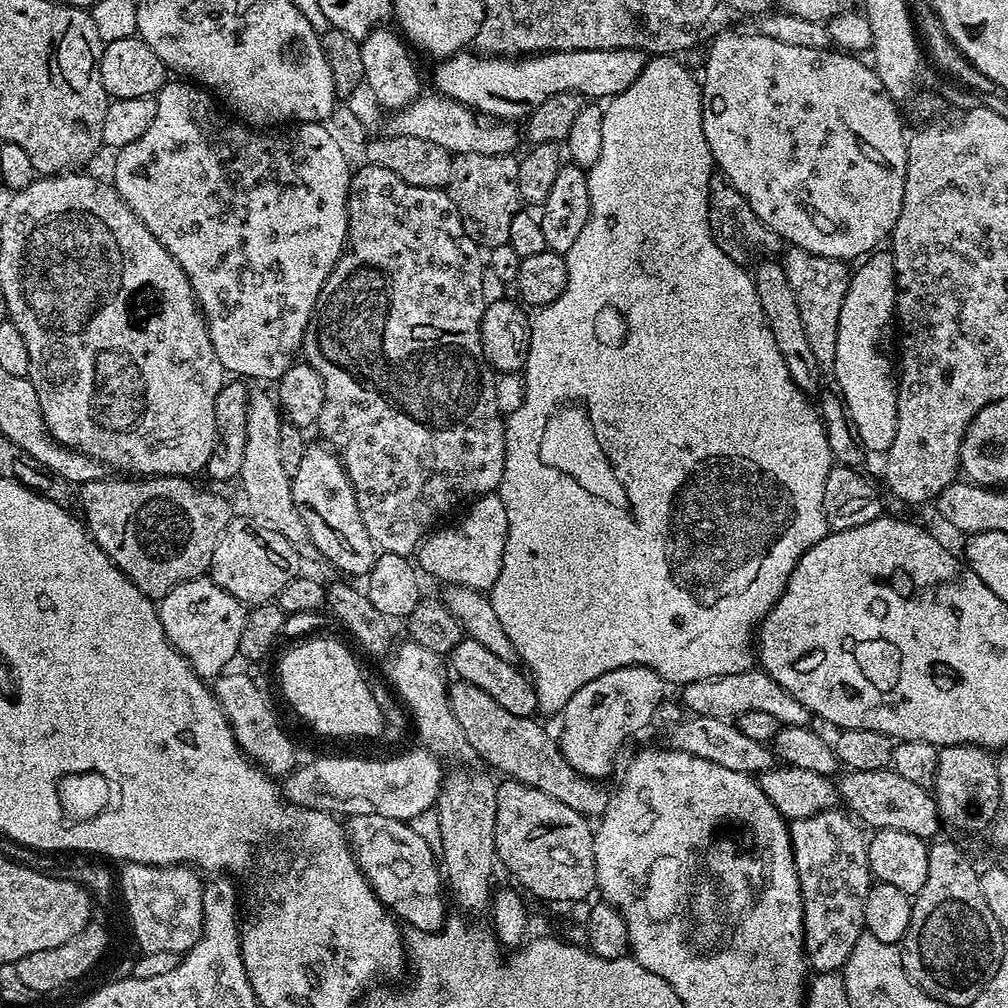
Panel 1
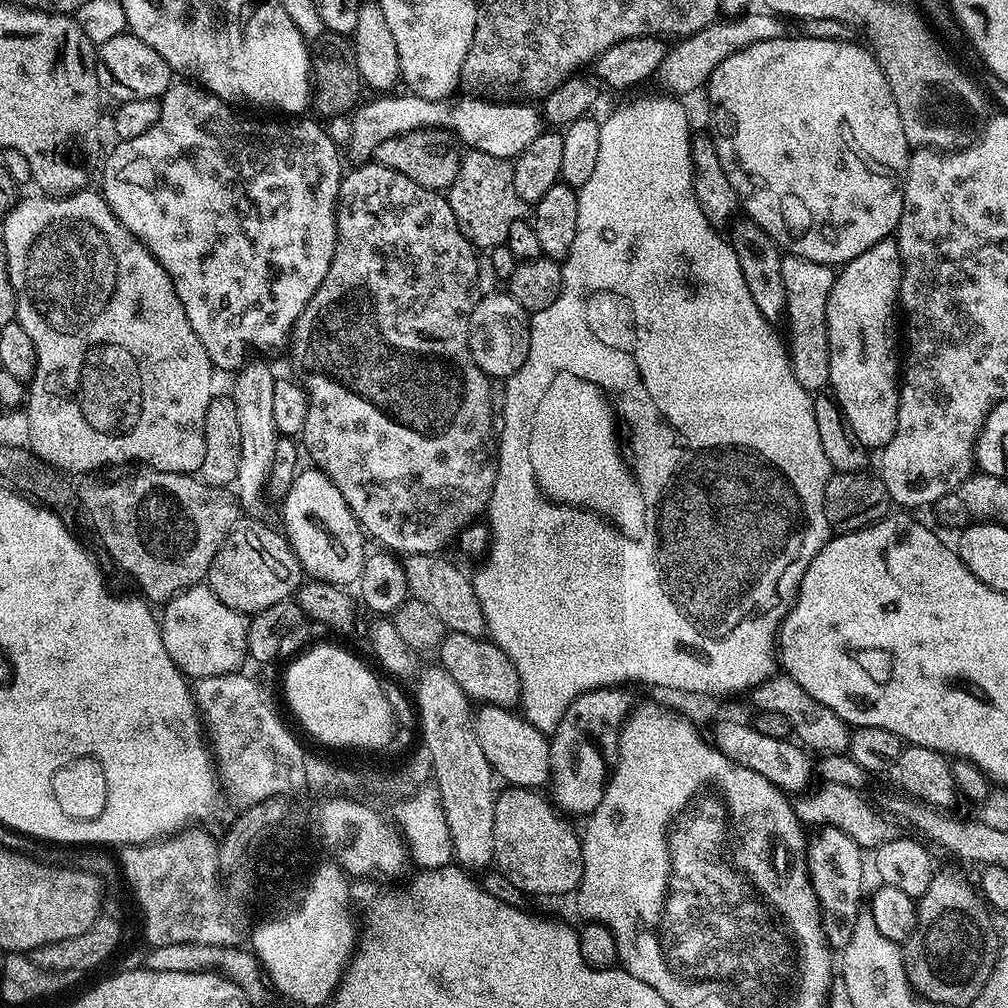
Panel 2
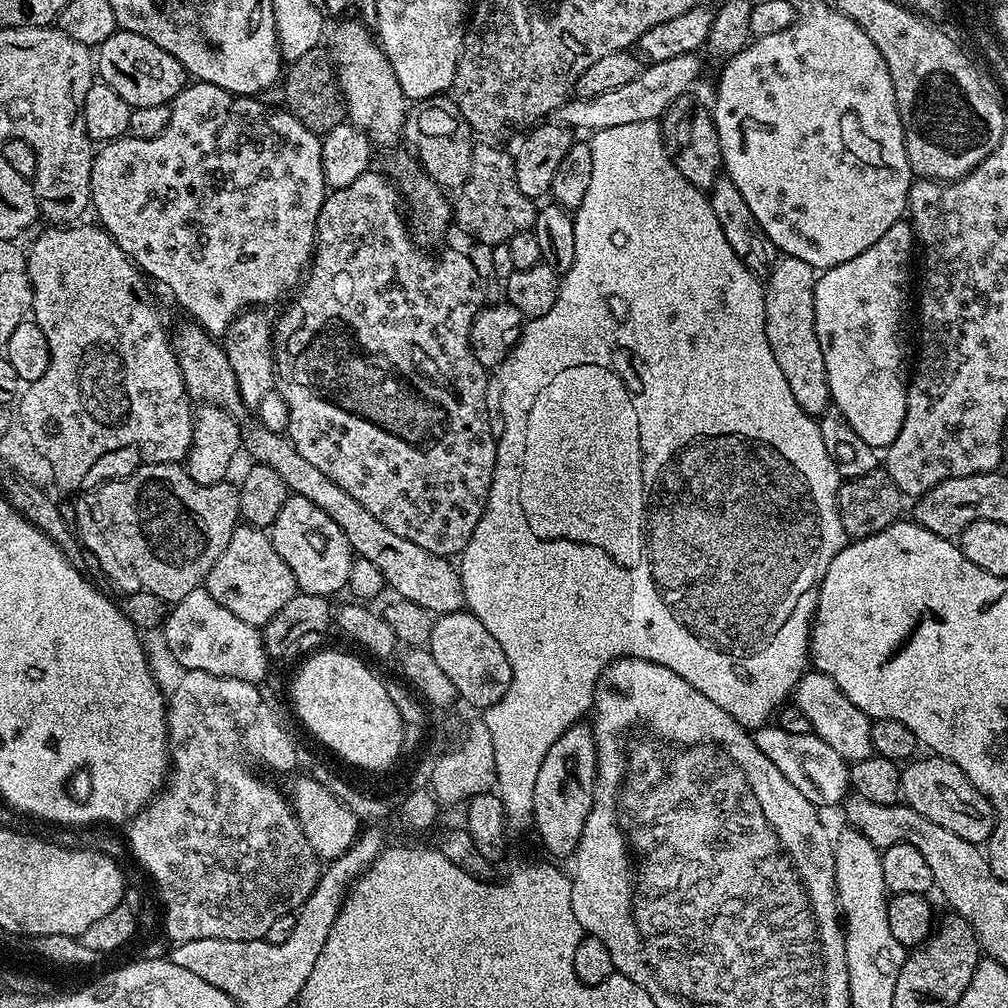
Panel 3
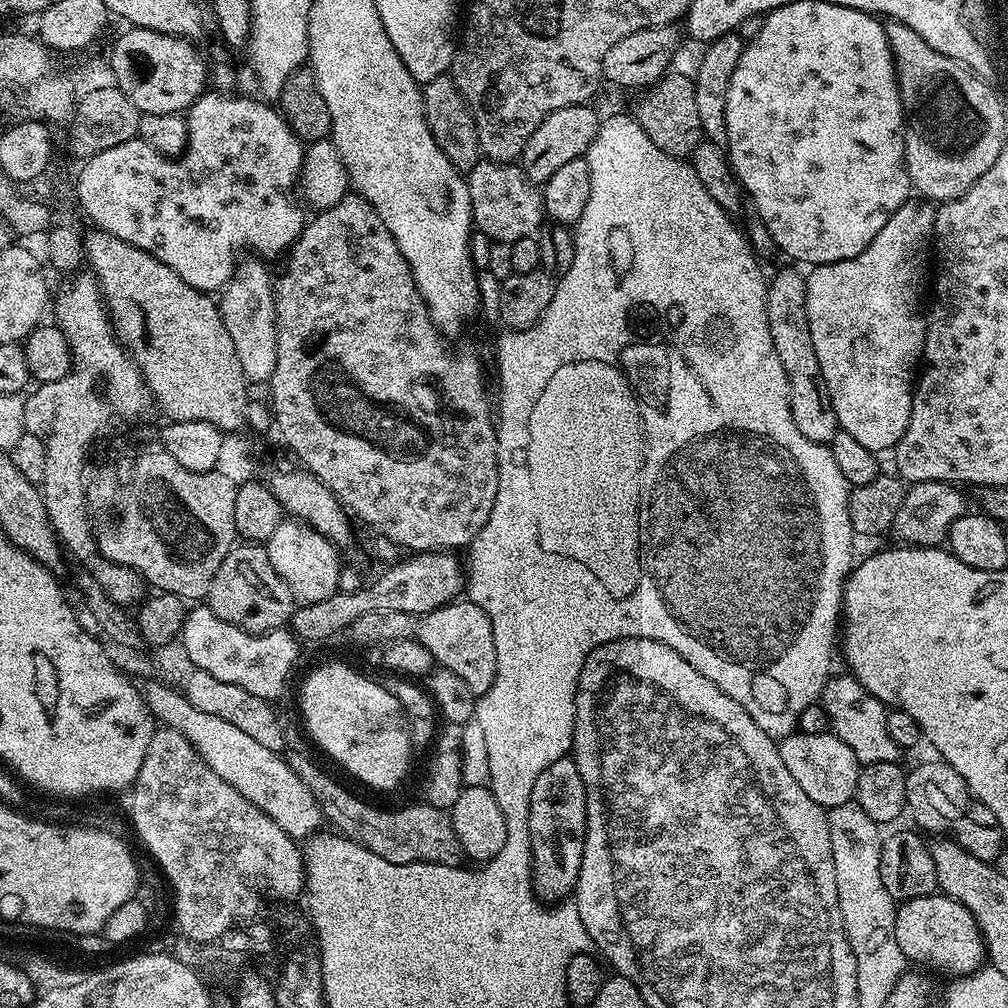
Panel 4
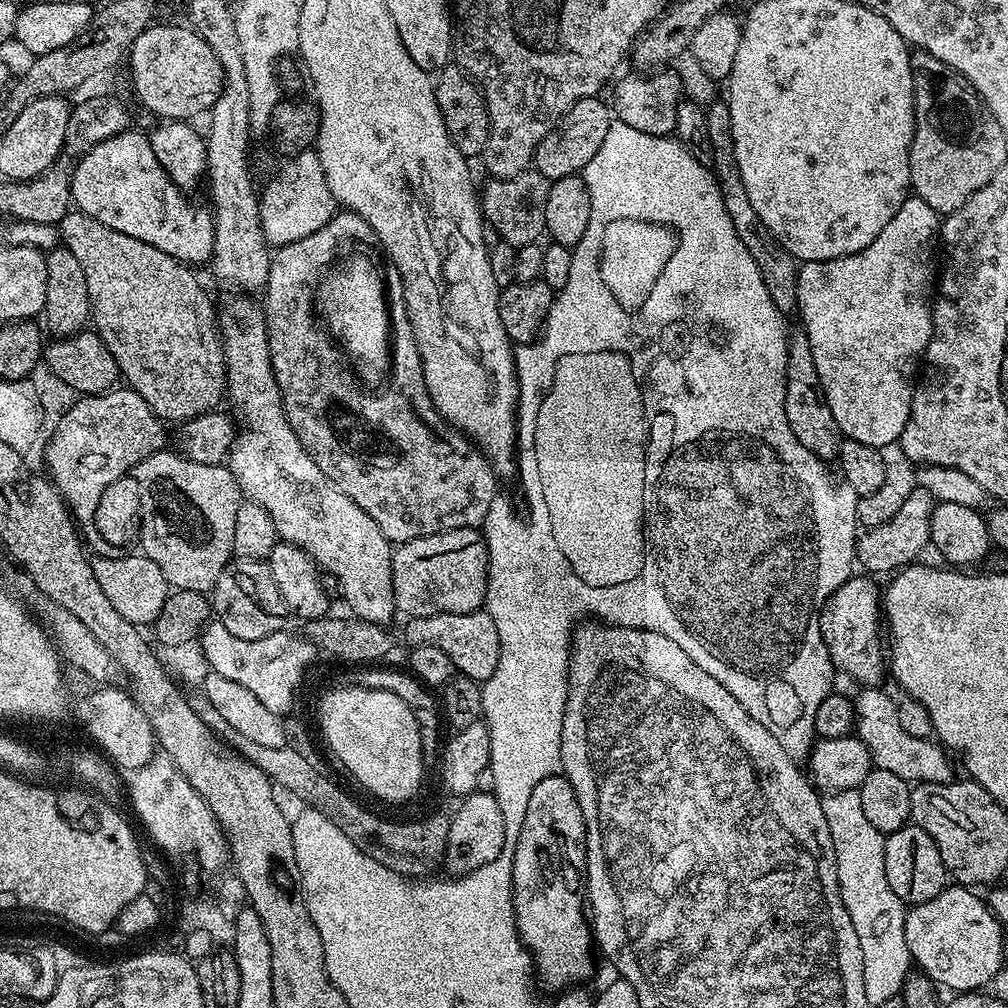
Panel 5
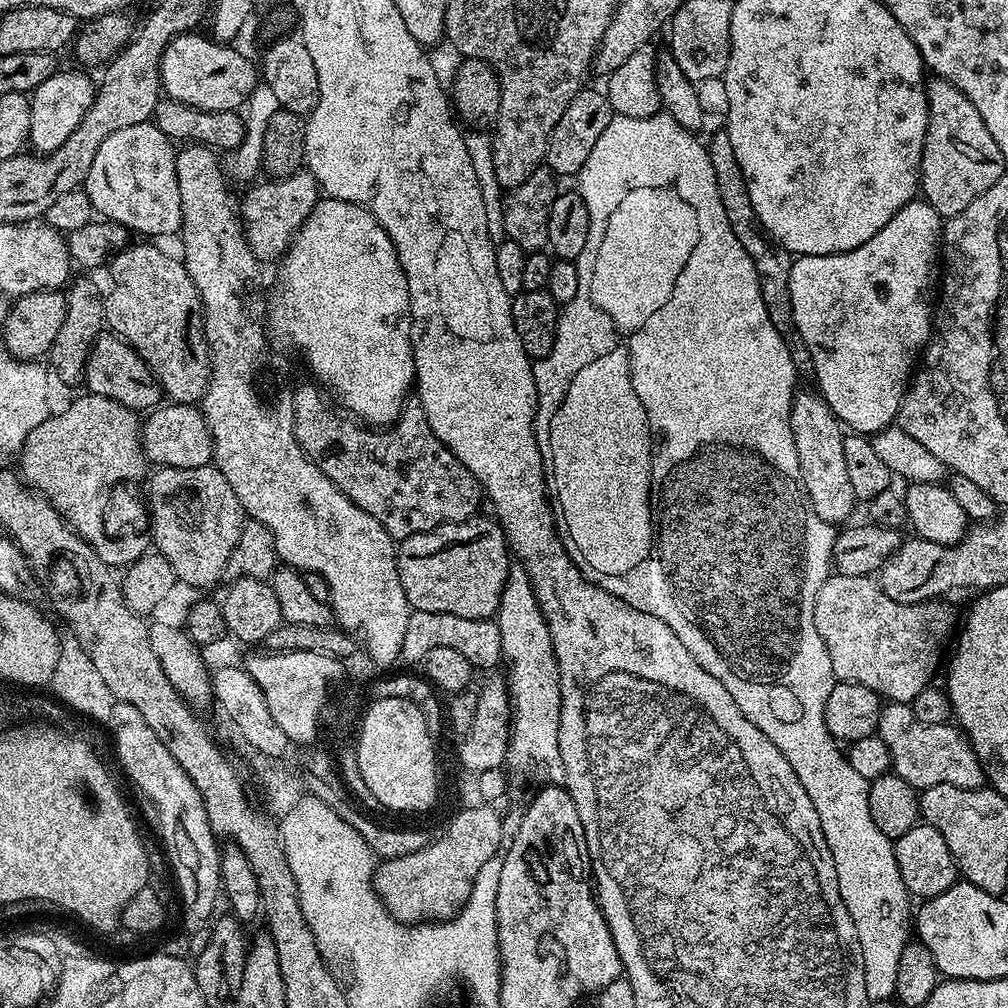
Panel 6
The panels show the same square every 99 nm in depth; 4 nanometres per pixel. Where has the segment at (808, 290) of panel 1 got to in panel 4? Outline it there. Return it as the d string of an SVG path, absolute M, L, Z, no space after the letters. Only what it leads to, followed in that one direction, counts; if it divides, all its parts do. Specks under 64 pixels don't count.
M784 268L768 280L766 318L770 322L770 338L774 338L778 362L782 362L782 370L786 370L788 375L788 397L794 426L798 426L810 442L831 445L838 425L826 382L822 378L822 366L818 366L818 354L814 354L814 338L810 338L810 322L806 318L806 276L803 271L800 273Z

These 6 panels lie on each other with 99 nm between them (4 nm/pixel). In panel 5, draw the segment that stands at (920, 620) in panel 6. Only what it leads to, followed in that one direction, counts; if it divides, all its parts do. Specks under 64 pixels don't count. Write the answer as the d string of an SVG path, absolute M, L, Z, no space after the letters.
M856 574L834 592L820 608L819 634L833 667L857 680L860 686L880 686L886 680L886 648L882 643L882 592L875 579Z

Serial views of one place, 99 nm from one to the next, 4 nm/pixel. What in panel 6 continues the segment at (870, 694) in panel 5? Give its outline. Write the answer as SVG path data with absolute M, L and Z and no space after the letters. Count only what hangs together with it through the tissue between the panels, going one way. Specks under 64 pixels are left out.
M885 703L880 710L878 735L882 742L886 742L886 750L890 750L891 771L918 790L943 784L979 788L985 783L986 772L982 761L963 731L951 723L926 726L926 722L918 722L911 704Z

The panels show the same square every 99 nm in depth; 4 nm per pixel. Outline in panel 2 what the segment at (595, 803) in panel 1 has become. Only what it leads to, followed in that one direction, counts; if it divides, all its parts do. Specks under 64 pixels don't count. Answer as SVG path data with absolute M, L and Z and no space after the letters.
M484 706L475 713L474 719L478 746L482 746L486 762L490 762L493 773L499 779L501 776L505 780L505 785L540 790L543 784L545 787L549 783L552 775L548 749L550 740L545 733L536 729L523 715L507 708Z

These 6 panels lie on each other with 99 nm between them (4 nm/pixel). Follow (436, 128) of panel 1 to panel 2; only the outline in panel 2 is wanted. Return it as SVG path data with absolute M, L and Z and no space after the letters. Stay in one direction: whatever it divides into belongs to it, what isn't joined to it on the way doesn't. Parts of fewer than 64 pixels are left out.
M394 94L377 95L377 100L361 103L359 107L351 113L350 121L352 125L348 128L348 152L346 148L346 156L352 162L368 162L373 159L378 150L378 146L382 146L382 142L386 142L395 136L401 136L407 132L417 132L419 128L439 128L451 134L461 145L467 146L473 152L481 152L482 154L494 154L494 158L502 158L503 160L512 162L517 156L522 154L522 150L526 150L526 146L530 146L530 142L534 142L534 138L538 138L542 131L542 112L539 107L531 108L528 102L497 102L492 98L468 98L472 100L456 100L457 98L449 98L447 100L427 100L421 96L411 94L403 94L404 96L392 96Z

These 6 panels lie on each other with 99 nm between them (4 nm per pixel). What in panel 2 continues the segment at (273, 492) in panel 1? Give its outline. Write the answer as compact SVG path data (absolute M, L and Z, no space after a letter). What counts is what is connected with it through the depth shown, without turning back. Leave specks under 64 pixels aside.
M256 360L245 363L243 367L235 373L236 381L232 384L230 395L234 402L234 410L238 410L238 431L242 437L242 454L238 458L238 474L236 475L236 483L234 485L235 495L238 497L239 503L245 509L252 508L259 502L260 496L262 500L262 491L268 481L268 470L270 462L274 460L274 450L278 433L274 426L274 386L278 379L277 373L272 373L272 368L262 361Z

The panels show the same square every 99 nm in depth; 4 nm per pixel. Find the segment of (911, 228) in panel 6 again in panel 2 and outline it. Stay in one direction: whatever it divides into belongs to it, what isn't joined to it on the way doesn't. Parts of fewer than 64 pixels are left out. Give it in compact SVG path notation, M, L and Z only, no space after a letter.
M895 239L874 242L866 254L858 254L850 263L836 272L836 281L826 302L826 334L830 354L831 395L844 412L850 430L858 434L858 439L869 450L879 450L894 438L898 426L898 406L900 405L900 377L902 360L896 357L896 316L898 320L898 301L904 264L900 260L900 248Z

